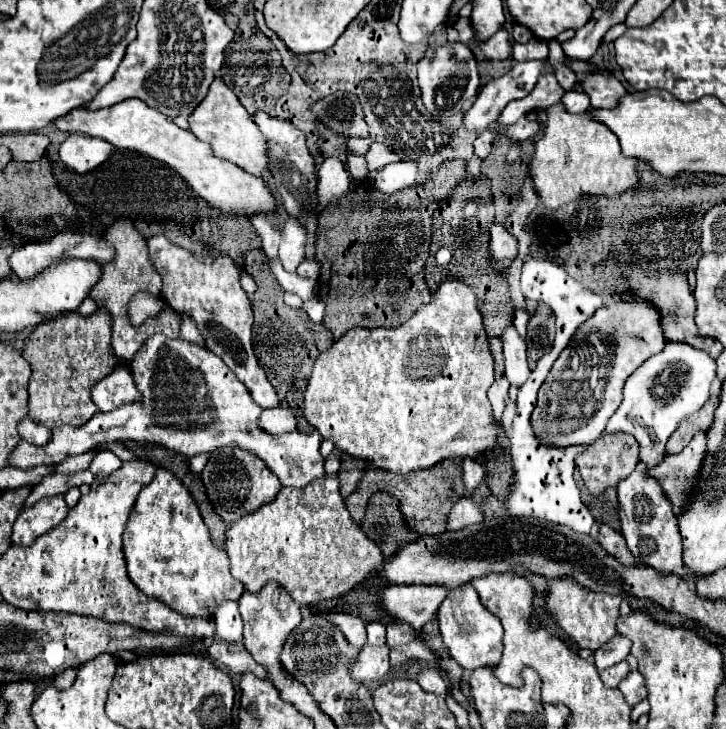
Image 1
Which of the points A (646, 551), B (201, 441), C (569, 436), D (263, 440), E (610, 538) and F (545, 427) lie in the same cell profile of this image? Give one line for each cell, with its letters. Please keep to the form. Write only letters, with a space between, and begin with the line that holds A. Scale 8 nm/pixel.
A
B D
C F
E

